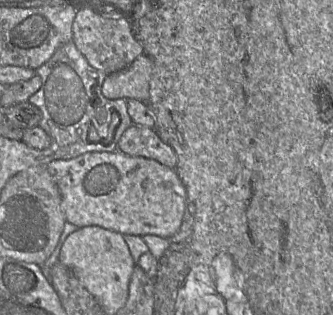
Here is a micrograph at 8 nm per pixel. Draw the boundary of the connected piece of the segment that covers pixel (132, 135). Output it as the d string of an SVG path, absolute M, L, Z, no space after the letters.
M134 123L121 136L118 150L130 156L154 159L172 169L177 164L174 149L163 142L154 129Z

